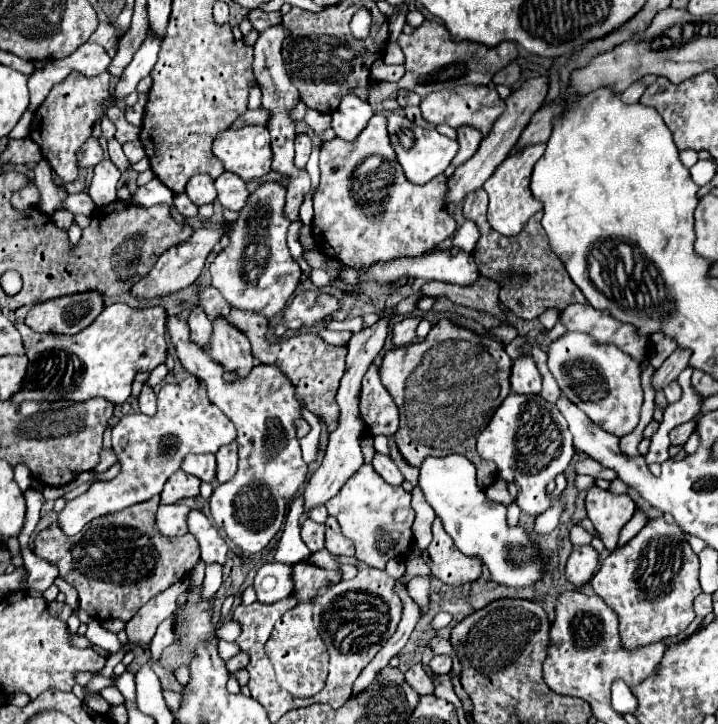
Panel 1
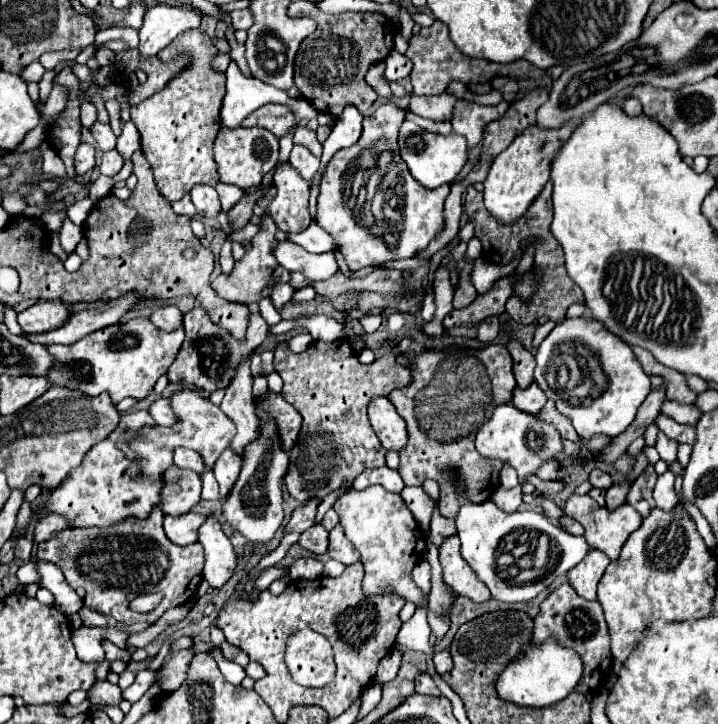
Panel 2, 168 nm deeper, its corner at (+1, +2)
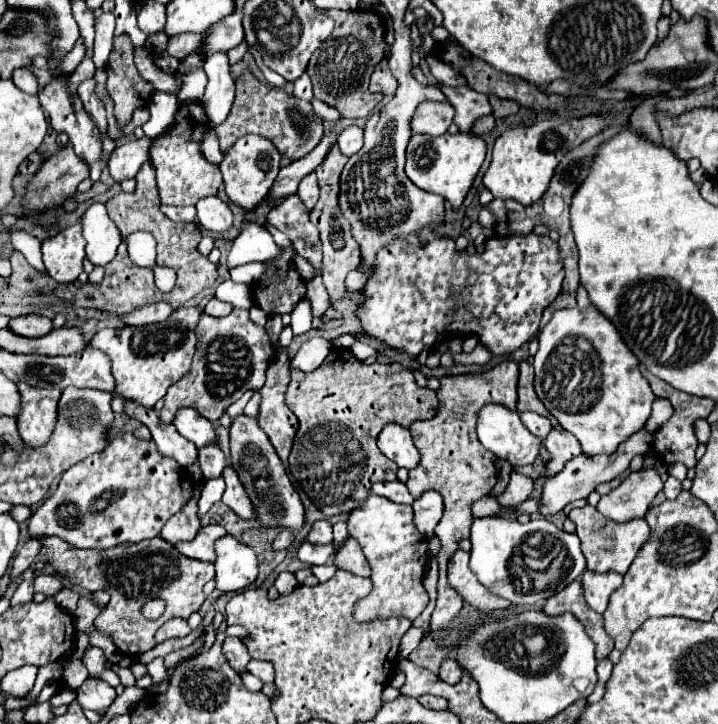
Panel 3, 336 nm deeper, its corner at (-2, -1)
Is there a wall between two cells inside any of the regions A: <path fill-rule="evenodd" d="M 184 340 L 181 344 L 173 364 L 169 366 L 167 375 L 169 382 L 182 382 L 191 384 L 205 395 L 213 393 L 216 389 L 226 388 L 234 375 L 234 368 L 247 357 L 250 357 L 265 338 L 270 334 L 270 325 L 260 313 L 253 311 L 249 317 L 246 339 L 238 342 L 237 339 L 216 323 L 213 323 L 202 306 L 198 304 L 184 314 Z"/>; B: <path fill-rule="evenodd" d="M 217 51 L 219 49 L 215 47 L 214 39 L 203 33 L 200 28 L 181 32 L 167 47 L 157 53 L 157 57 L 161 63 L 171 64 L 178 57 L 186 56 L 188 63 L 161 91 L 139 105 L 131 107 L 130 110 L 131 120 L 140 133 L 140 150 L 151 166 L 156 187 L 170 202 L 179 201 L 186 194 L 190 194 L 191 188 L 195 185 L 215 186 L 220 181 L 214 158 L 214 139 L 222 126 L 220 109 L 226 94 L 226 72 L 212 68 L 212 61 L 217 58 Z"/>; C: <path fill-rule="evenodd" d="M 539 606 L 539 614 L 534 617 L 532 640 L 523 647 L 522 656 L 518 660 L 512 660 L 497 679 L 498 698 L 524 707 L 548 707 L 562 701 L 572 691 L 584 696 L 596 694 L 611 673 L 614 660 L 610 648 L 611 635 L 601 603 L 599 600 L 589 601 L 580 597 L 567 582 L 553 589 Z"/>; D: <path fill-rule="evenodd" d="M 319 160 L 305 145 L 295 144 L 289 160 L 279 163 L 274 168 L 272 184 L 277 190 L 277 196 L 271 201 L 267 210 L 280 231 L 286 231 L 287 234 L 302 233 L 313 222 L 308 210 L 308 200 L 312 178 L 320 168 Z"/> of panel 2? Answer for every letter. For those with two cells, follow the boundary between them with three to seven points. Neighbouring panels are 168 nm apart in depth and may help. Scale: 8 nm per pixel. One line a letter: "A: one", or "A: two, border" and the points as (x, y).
A: one
B: one
C: two, border (531, 641), (538, 644), (551, 637), (560, 646), (577, 653), (582, 667), (573, 690)
D: two, border (288, 160), (298, 173), (309, 186)

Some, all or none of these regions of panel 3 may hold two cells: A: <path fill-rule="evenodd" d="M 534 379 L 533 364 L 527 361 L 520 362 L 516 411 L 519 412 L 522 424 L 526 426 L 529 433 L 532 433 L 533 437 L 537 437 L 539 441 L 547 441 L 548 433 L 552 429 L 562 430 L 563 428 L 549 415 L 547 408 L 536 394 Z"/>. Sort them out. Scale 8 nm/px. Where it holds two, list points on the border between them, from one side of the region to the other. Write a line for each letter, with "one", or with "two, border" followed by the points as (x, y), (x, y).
A: two, border (519, 413), (527, 411), (539, 413), (549, 421), (552, 428)

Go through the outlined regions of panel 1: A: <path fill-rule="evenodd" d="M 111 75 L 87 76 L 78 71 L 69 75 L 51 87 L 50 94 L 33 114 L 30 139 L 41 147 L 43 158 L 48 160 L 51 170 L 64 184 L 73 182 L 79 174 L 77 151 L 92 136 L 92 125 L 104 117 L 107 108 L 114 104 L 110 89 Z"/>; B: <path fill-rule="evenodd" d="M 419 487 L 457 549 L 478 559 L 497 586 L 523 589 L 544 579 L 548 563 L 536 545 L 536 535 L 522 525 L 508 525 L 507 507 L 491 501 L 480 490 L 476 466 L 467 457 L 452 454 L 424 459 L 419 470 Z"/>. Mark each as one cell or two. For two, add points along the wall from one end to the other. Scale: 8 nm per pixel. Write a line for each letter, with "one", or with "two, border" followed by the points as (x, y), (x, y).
A: one
B: one

